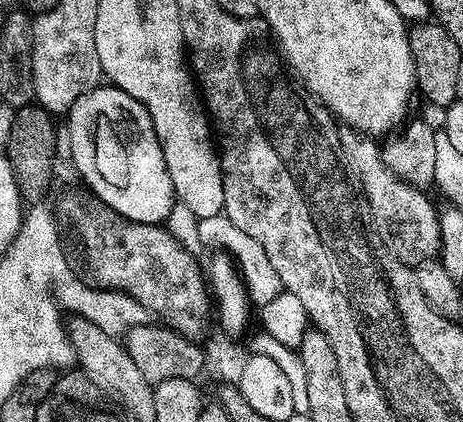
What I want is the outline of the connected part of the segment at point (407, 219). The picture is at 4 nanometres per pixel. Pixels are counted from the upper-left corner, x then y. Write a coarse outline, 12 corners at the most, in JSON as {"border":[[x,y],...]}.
{"border":[[344,125],[343,162],[402,263],[436,260],[441,217],[383,165],[376,138]]}

